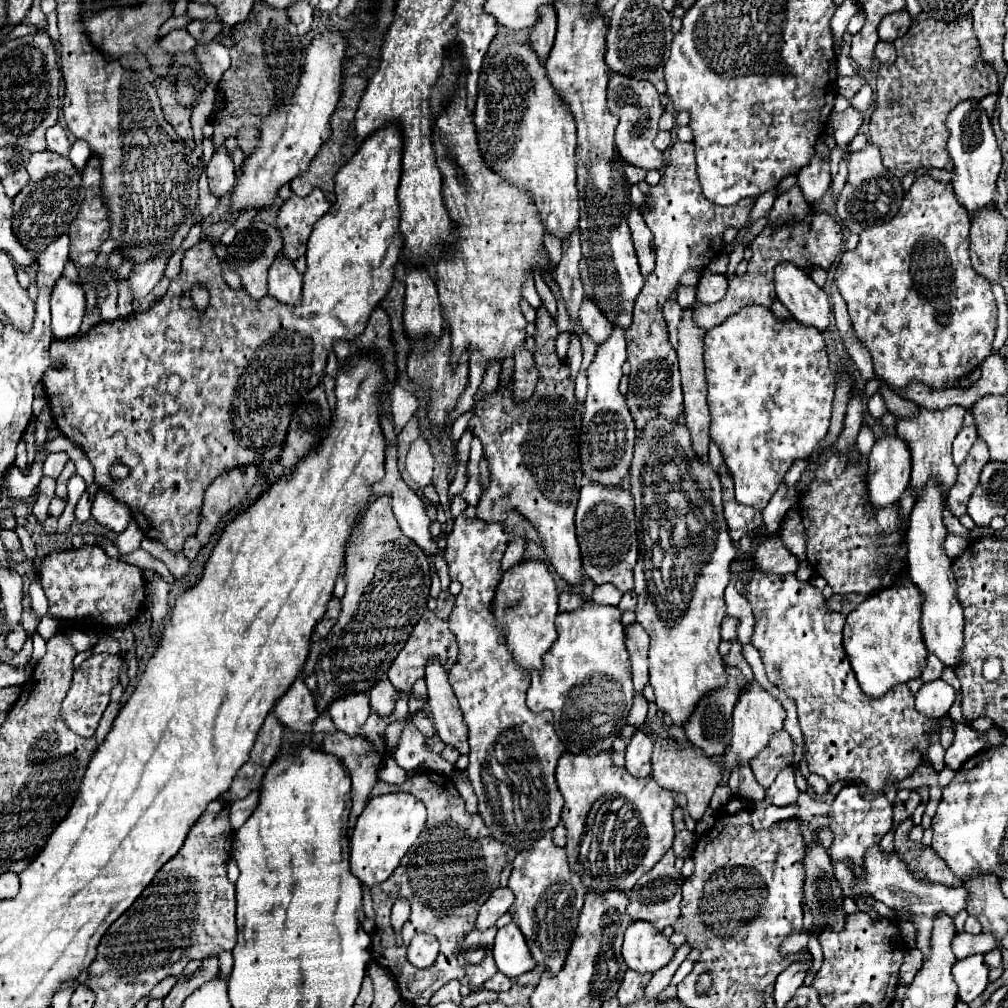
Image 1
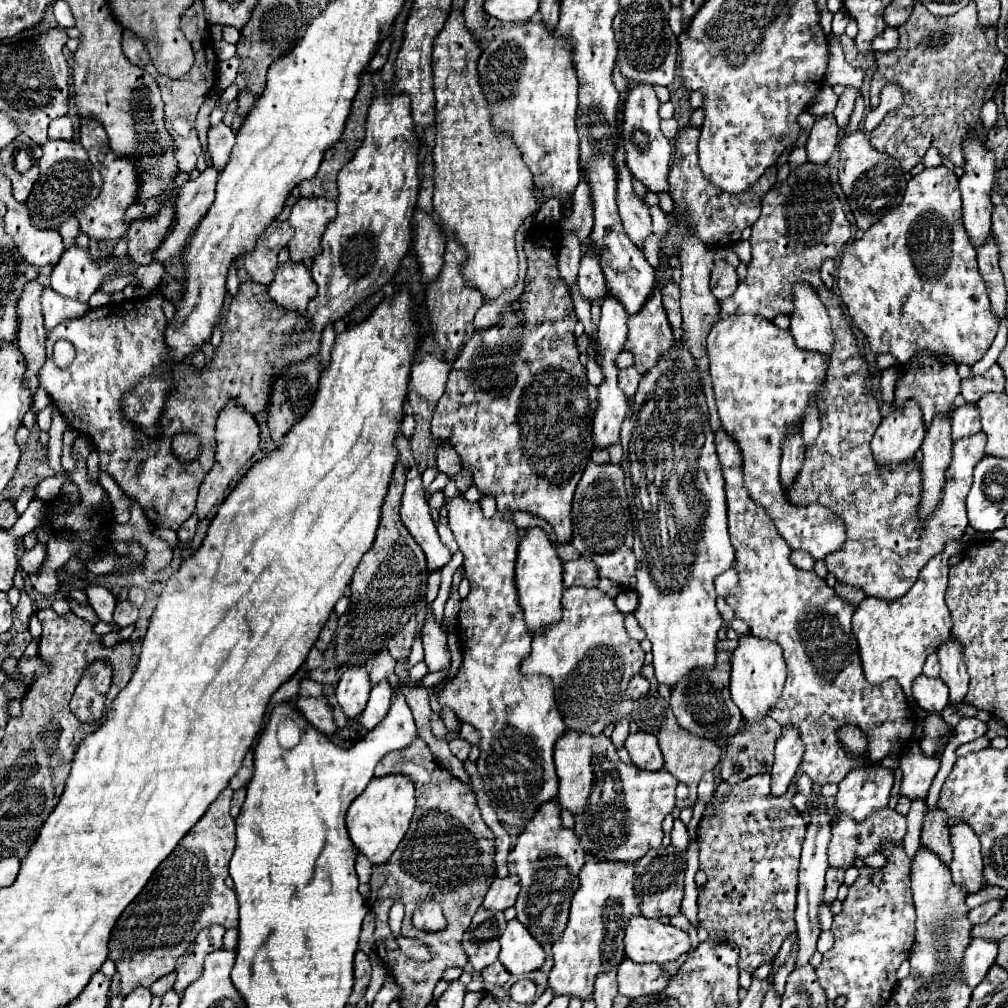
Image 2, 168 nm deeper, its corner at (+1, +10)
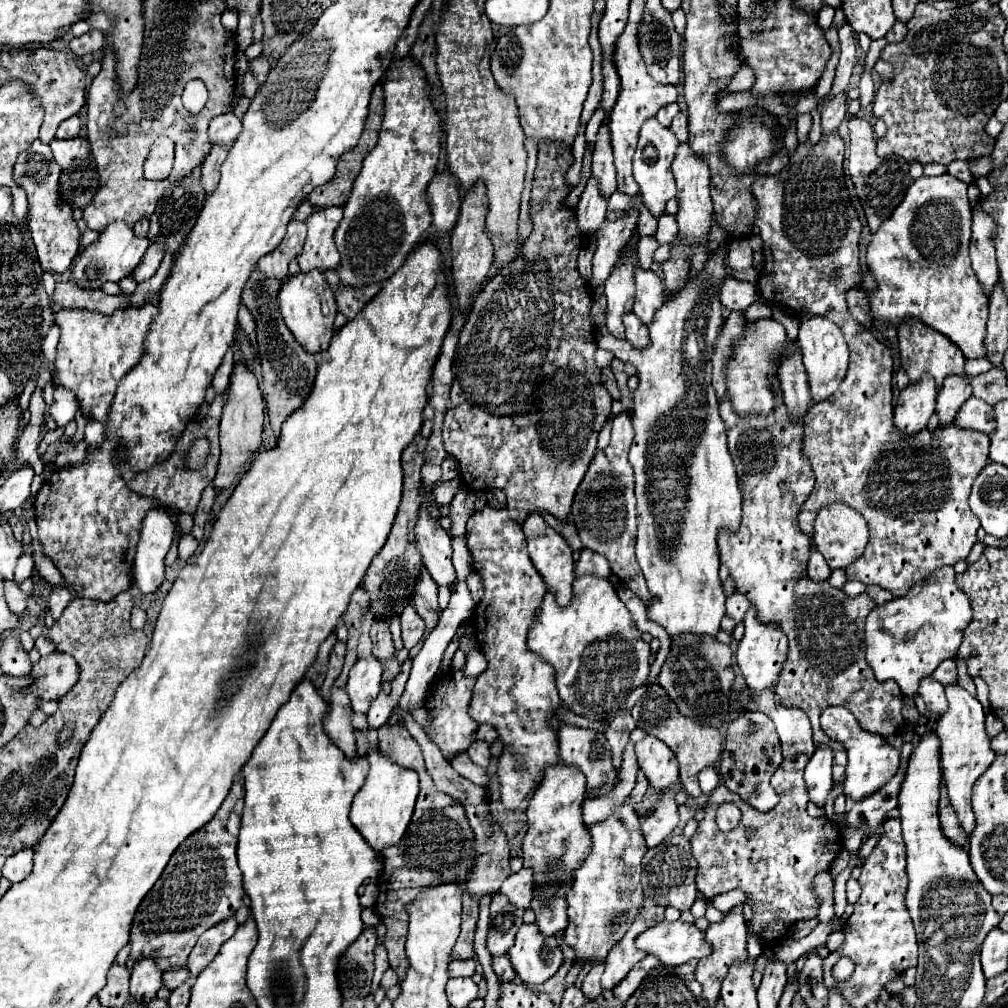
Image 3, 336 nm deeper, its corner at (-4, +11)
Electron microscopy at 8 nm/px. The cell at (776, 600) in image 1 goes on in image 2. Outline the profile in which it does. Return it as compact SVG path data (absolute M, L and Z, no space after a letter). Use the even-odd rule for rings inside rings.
M723 428L717 430L715 444L725 476L729 534L737 552L733 568L739 574L737 588L733 588L725 600L735 616L749 624L753 636L775 640L783 648L787 680L769 716L781 726L793 724L799 728L801 740L805 742L803 772L819 786L839 784L849 768L857 766L857 760L849 758L837 742L837 726L857 724L869 740L869 760L879 762L907 748L915 726L913 712L893 678L879 686L865 680L859 662L859 646L851 630L855 606L841 600L815 572L805 572L791 564L791 548L783 542L781 534L777 534L773 518L769 518L765 508L753 502L745 490L741 448Z

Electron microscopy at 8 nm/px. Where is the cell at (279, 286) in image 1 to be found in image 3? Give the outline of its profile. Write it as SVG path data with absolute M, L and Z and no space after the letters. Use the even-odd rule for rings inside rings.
M310 271L310 273L296 273L290 275L282 281L282 287L278 291L278 305L280 313L296 337L296 341L310 353L316 351L326 351L332 339L332 325L336 317L336 297L332 287L326 283L320 271Z

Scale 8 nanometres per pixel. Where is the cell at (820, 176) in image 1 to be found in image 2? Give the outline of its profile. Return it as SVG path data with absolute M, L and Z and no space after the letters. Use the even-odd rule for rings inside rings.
M833 114L819 116L807 140L807 156L815 164L825 164L837 146L837 122Z

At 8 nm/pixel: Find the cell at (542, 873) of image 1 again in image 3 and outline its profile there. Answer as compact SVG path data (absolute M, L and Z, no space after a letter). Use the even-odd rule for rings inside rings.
M562 761L548 769L544 773L542 785L536 789L536 793L530 799L528 805L528 831L524 835L524 843L522 843L522 861L524 867L534 871L534 897L530 903L530 909L536 913L536 925L544 935L556 935L560 933L566 925L568 925L568 901L566 901L566 891L570 891L572 881L570 877L574 875L574 869L578 869L578 865L582 865L582 859L586 859L586 855L590 855L590 831L582 821L582 801L584 801L584 793L586 793L586 779L584 773L580 769L574 767L566 767Z

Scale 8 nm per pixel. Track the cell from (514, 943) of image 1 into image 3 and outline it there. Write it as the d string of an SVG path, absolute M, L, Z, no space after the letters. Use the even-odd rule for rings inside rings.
M522 923L516 941L508 951L514 971L528 985L540 985L562 965L562 951L556 937L544 937L536 925Z

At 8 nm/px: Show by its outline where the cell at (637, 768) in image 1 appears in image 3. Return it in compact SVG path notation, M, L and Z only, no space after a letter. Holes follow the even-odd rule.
M646 735L636 743L636 757L654 789L666 789L678 783L678 761L660 739Z

